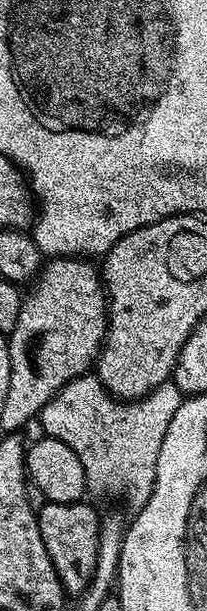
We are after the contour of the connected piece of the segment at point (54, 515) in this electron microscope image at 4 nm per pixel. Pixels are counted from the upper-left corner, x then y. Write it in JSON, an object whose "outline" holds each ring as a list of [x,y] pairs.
{"outline":[[[84,500],[75,503],[48,502],[37,513],[39,531],[51,555],[51,563],[59,575],[66,594],[80,595],[91,583],[95,575],[95,563],[99,559],[99,531],[101,517]]]}

